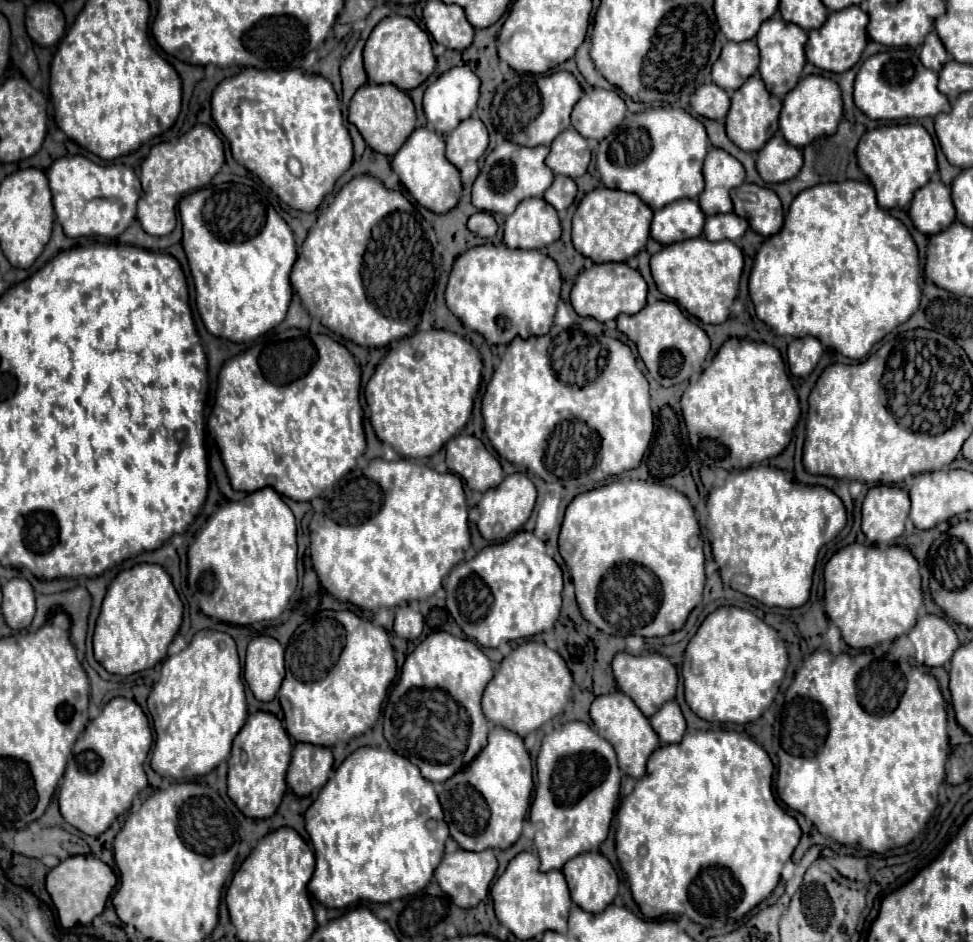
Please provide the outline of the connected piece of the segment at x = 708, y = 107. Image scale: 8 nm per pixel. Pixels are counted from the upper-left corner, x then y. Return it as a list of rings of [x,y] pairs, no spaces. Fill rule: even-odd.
[[[711,82],[711,84],[703,84],[703,88],[697,88],[693,92],[691,106],[697,114],[711,120],[719,120],[727,116],[729,106],[731,106],[731,96],[727,90]]]

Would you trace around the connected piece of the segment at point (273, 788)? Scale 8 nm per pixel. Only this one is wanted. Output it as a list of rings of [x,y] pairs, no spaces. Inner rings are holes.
[[[255,712],[247,718],[239,736],[233,740],[233,750],[229,758],[227,794],[237,804],[237,808],[249,818],[269,818],[277,812],[287,782],[285,774],[291,760],[291,740],[283,724],[275,714]]]

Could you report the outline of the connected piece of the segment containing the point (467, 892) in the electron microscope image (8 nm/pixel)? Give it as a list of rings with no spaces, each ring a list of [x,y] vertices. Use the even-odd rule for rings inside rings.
[[[459,848],[453,854],[445,854],[441,864],[435,870],[435,878],[437,878],[439,886],[443,888],[443,892],[449,894],[453,898],[453,902],[461,908],[477,906],[487,896],[489,884],[493,882],[495,874],[497,874],[497,858],[491,848],[487,848],[483,852],[469,852],[469,850]]]

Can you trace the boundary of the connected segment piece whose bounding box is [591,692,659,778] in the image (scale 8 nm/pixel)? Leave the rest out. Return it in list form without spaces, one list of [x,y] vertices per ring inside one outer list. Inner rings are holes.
[[[613,692],[613,694],[605,694],[605,696],[597,696],[591,704],[591,718],[595,722],[597,732],[611,742],[611,746],[617,752],[617,760],[619,760],[619,768],[633,776],[633,778],[641,778],[645,772],[645,764],[647,758],[651,756],[651,752],[659,746],[659,736],[657,732],[651,728],[647,716],[637,708],[637,704],[623,692]]]

